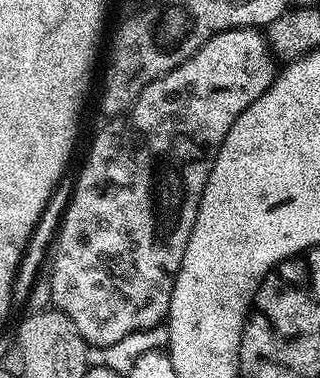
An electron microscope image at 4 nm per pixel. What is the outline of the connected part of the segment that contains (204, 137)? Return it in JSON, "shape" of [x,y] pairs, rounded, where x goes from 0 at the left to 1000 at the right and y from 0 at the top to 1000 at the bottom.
{"shape":[[[803,77],[703,79],[663,95],[663,106],[650,106],[603,148],[575,159],[575,169],[538,180],[538,190],[525,190],[513,204],[475,212],[475,222],[463,222],[463,233],[438,243],[438,254],[406,283],[400,307],[347,310],[334,320],[344,325],[297,360],[294,378],[281,386],[281,410],[272,413],[256,452],[231,471],[228,511],[194,569],[175,638],[163,651],[163,690],[150,704],[150,712],[156,709],[156,788],[169,796],[159,799],[166,817],[219,841],[225,857],[238,862],[238,878],[269,905],[272,918],[356,913],[394,889],[509,860],[513,844],[531,828],[531,786],[544,743],[563,720],[563,698],[575,688],[575,656],[588,656],[588,635],[613,593],[613,561],[625,550],[638,487],[663,455],[663,434],[681,407],[688,381],[700,381],[700,360],[713,360],[713,339],[725,339],[738,307],[750,307],[750,296],[763,296],[775,275],[825,254],[825,243],[856,217],[859,193],[863,175],[850,161],[844,127],[831,119],[828,98]]]}

